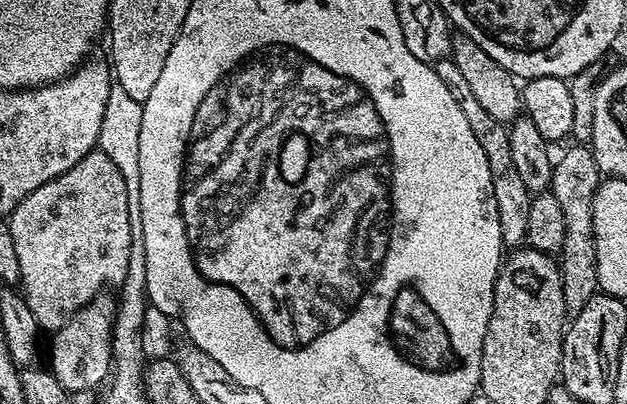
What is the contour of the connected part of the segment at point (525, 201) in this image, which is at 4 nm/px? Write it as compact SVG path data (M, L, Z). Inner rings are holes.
M452 58L438 60L436 65L439 78L443 78L443 86L451 90L455 102L459 102L459 110L467 114L467 123L471 131L475 133L475 139L479 146L483 146L483 155L487 158L487 167L491 170L491 190L495 194L495 206L499 210L499 234L501 243L506 249L516 250L526 243L527 214L531 214L531 193L527 186L523 186L523 178L519 178L519 170L515 170L515 161L511 158L511 142L509 141L509 129L501 124L483 106L479 106L478 100L471 95L459 66L455 66Z

